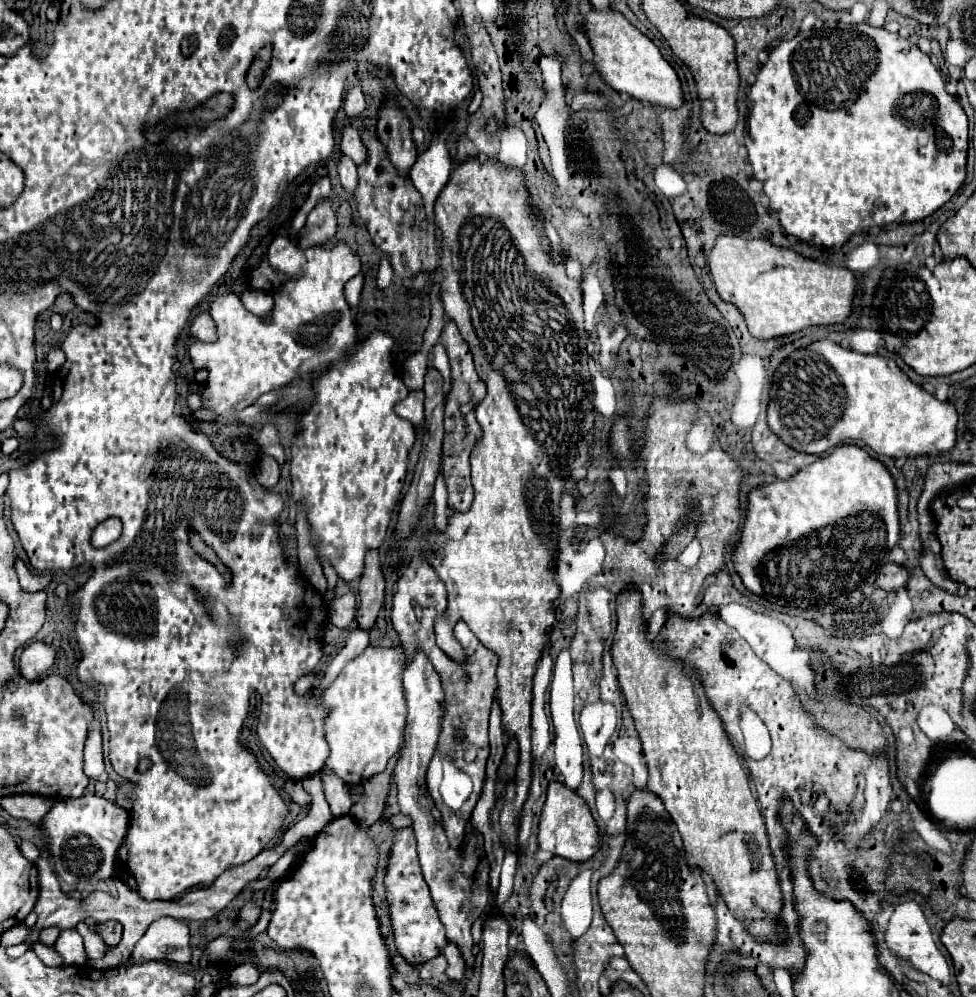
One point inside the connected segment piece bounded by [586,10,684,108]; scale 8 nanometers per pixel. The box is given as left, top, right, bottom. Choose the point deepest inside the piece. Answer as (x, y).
(629, 62)

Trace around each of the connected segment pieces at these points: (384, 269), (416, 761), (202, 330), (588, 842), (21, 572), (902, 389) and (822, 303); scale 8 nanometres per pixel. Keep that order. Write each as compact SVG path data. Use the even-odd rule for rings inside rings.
M382 256L382 260L380 260L380 270L378 270L378 278L376 278L378 288L386 288L386 286L392 282L392 276L394 276L392 264L390 264L388 256Z
M416 650L410 666L404 672L404 694L408 704L408 726L406 726L406 746L400 752L398 766L394 770L394 780L398 784L398 806L400 812L412 818L412 830L418 840L418 858L422 866L424 880L432 892L432 900L440 912L440 920L446 928L446 936L450 942L456 942L462 950L462 956L468 968L474 964L472 956L472 934L470 926L476 918L480 918L490 902L488 892L488 858L484 852L476 854L476 834L470 834L466 842L466 858L458 858L458 852L448 846L444 828L440 822L432 818L430 806L426 802L428 786L426 786L426 770L436 752L436 740L440 734L442 720L442 702L444 692L440 686L440 678L432 666L432 662ZM480 864L480 866L478 866Z
M204 312L204 314L198 314L198 316L192 320L190 332L192 332L198 340L202 340L202 342L212 342L212 340L216 340L214 322L212 322L210 314L206 314L206 312Z
M560 782L548 784L548 798L542 810L542 826L538 828L538 848L574 862L584 862L598 850L598 828L588 804L574 790Z
M20 558L14 560L14 568L16 568L16 574L18 574L18 578L20 578L22 590L26 590L26 592L44 590L44 588L48 586L48 582L50 582L50 576L48 576L48 574L32 574Z
M820 340L808 348L790 354L776 370L770 390L768 424L774 434L788 446L806 454L822 454L848 440L864 440L874 452L900 456L928 456L950 452L956 446L956 408L950 402L940 402L934 394L914 384L904 370L886 356L868 356L850 348L842 348L832 340Z
M722 236L710 252L708 266L720 298L738 306L750 334L758 340L794 334L810 326L843 323L853 313L858 282L848 268L820 264L766 240L746 242Z

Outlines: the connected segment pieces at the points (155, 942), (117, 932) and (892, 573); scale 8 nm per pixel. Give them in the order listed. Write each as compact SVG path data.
M158 918L138 940L132 952L132 962L144 960L190 960L190 930L184 920Z
M108 920L108 922L98 926L98 934L104 938L104 942L108 946L116 946L120 942L120 936L122 936L122 926L116 920Z
M888 562L882 566L880 574L878 574L878 586L882 590L888 590L888 592L896 592L900 588L906 588L906 582L908 582L908 570L900 564L894 564L894 562Z

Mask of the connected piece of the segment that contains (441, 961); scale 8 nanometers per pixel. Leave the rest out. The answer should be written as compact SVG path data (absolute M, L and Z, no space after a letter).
M440 954L440 956L428 960L426 964L420 966L420 978L422 978L422 980L436 978L436 976L440 976L440 974L446 972L446 966L448 966L448 962L446 962L446 958Z

